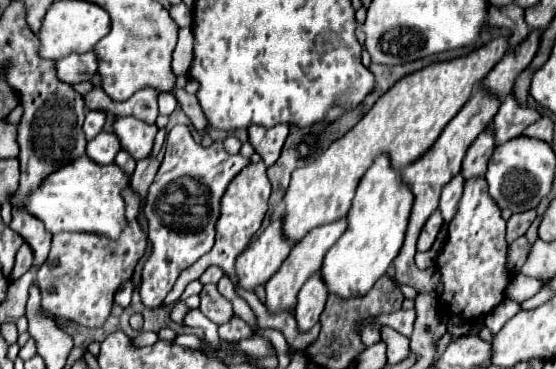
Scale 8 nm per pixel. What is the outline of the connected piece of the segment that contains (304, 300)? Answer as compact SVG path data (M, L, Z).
M313 273L301 287L297 305L295 305L295 319L301 327L301 331L309 331L319 321L319 315L325 309L327 295L329 293L327 293L327 287L325 287L321 275Z

